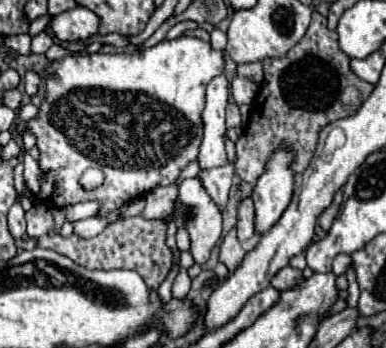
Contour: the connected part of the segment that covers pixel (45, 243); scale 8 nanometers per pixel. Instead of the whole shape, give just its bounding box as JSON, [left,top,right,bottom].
[25,204,173,290]

